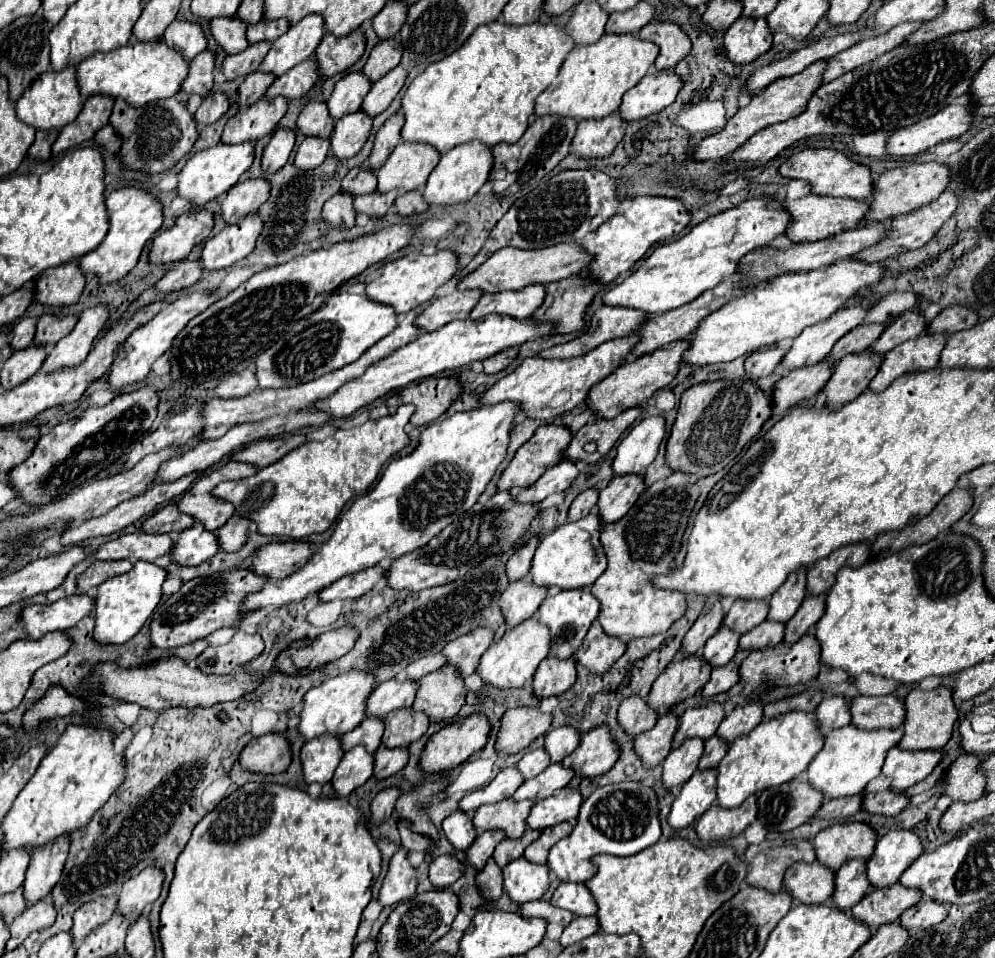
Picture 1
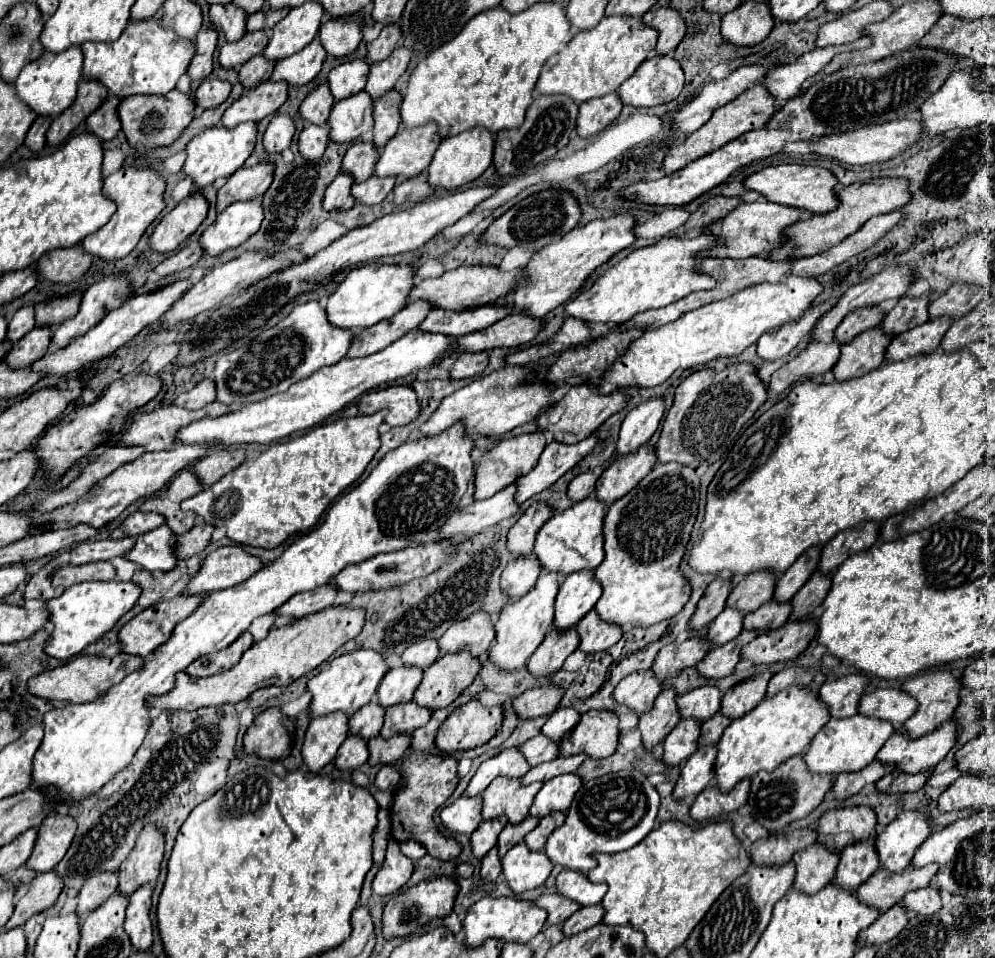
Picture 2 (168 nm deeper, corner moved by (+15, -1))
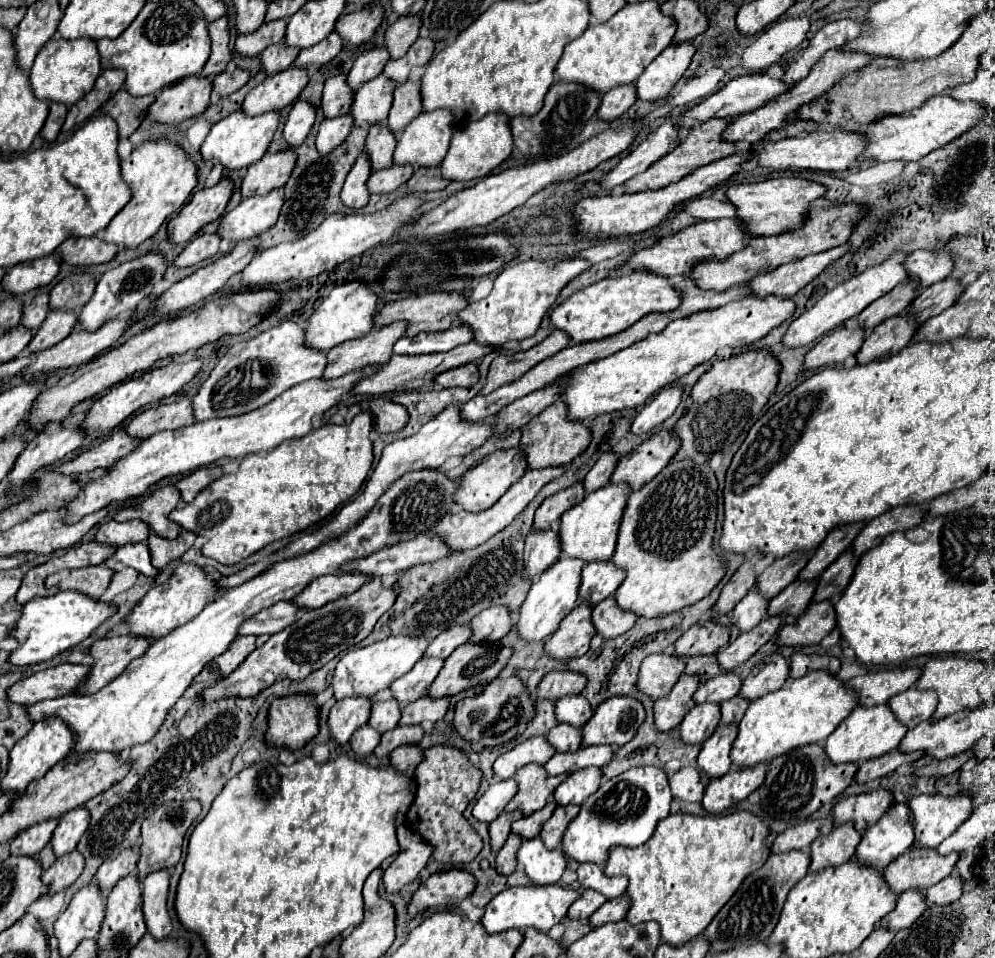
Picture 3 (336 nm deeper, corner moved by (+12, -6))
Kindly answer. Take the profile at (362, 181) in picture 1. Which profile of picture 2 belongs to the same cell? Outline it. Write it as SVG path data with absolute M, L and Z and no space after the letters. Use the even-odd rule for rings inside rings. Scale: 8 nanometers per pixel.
M371 141L355 143L347 149L341 171L349 173L357 183L361 183L361 181L365 181L373 175L377 157L379 157L379 153L377 153L377 149L373 147Z

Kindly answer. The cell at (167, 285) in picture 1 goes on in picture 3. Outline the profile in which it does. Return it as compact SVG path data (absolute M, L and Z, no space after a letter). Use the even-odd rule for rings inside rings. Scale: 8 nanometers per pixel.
M200 234L194 240L188 242L188 246L182 250L182 254L174 260L174 264L178 268L186 268L192 264L198 264L202 260L214 258L218 254L218 246L220 246L220 236L218 234Z

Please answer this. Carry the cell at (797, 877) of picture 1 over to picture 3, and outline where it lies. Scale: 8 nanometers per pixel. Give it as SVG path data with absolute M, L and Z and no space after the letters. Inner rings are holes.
M854 822L840 824L830 834L818 836L810 844L810 856L812 856L810 870L820 872L826 866L838 866L848 862L854 856L860 840L862 832L854 828Z

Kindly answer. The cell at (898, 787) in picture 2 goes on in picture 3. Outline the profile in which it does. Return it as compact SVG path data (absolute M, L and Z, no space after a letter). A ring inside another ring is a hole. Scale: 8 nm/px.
M968 750L968 752L962 752L958 756L950 756L950 758L944 758L944 760L936 760L932 756L922 756L918 762L916 762L916 770L914 774L916 776L948 776L952 772L956 772L958 768L962 768L962 764L966 760L974 758L974 752Z

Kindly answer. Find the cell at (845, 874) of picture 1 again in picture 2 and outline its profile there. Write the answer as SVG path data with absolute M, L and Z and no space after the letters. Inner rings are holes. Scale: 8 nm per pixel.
M875 839L847 845L839 853L841 859L833 877L833 883L837 887L845 891L857 891L857 887L875 873L875 869L879 867L879 859L875 855L873 841Z

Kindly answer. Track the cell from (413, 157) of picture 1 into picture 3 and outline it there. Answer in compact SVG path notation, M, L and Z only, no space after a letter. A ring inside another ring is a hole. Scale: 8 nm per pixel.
M448 108L422 112L398 136L396 164L440 166L454 134L454 114Z

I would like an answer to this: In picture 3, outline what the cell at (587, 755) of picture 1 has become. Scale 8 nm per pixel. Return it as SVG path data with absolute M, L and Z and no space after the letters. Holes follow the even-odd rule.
M610 696L584 724L584 742L588 744L612 744L616 748L630 742L646 718L646 710L640 700L632 696Z

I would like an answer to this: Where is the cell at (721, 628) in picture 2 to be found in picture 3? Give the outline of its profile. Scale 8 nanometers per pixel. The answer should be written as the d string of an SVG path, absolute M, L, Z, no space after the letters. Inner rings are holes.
M752 588L734 608L732 616L732 626L738 628L740 632L752 630L754 626L760 624L762 618L768 616L768 598L760 594L758 588Z

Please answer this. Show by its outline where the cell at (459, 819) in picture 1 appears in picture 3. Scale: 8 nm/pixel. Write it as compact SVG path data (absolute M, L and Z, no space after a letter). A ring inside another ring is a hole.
M514 778L494 782L486 790L486 794L476 802L474 816L480 822L492 822L492 820L496 820L502 814L504 806L514 798L516 790L518 790L518 786L516 786L516 780Z

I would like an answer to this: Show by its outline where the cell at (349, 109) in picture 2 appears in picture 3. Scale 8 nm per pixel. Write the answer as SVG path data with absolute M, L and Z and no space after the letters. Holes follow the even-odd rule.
M384 74L362 84L356 90L354 104L352 104L352 116L354 116L356 124L384 122L392 108L392 98L394 98L396 86L398 84L394 80L388 80Z

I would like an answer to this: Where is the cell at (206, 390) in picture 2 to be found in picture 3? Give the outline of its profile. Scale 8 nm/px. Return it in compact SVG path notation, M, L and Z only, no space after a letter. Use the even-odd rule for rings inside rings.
M182 398L172 404L160 404L156 408L148 408L134 416L124 430L134 438L148 438L162 430L174 430L192 424L192 406L190 398Z

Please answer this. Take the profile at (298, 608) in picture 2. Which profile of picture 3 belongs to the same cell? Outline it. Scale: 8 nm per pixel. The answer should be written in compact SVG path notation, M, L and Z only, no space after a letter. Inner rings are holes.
M280 602L270 608L260 610L256 616L250 616L238 626L240 636L260 636L260 634L276 634L284 630L288 624L296 620L296 614L300 610L292 608L292 602Z

